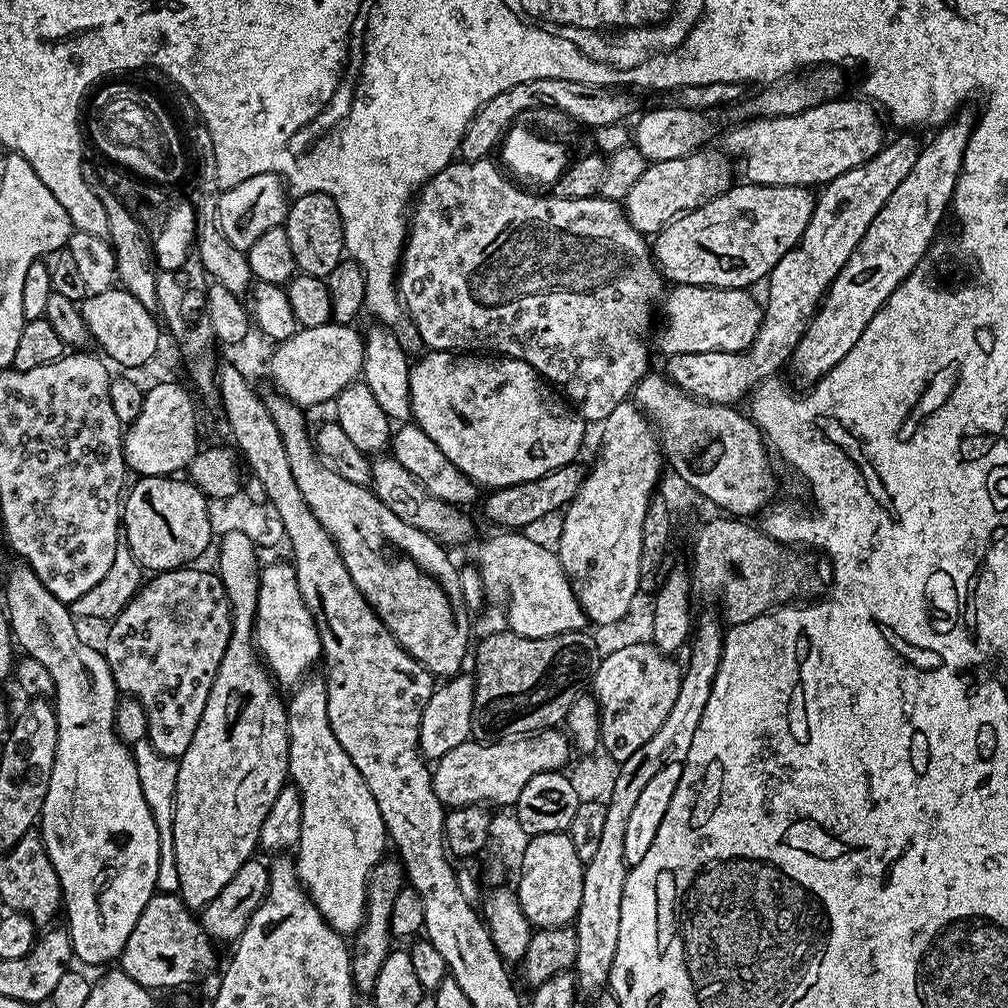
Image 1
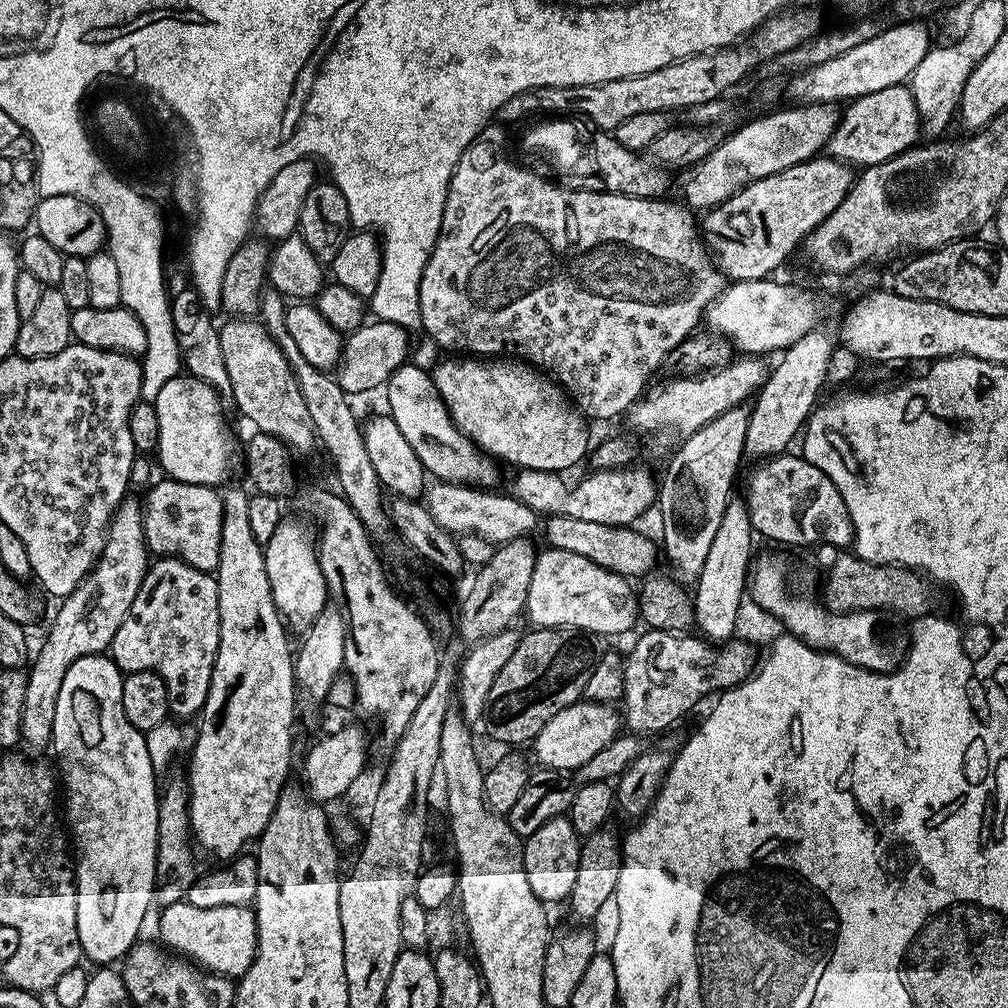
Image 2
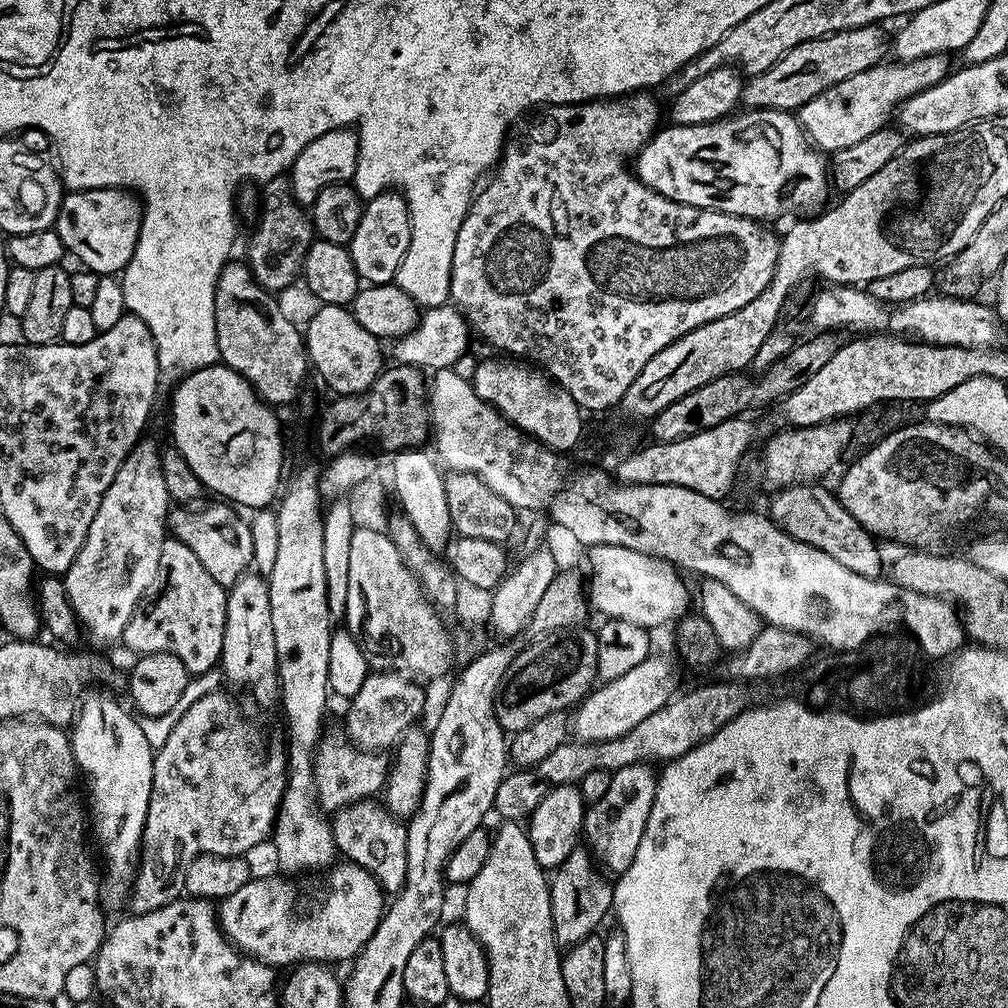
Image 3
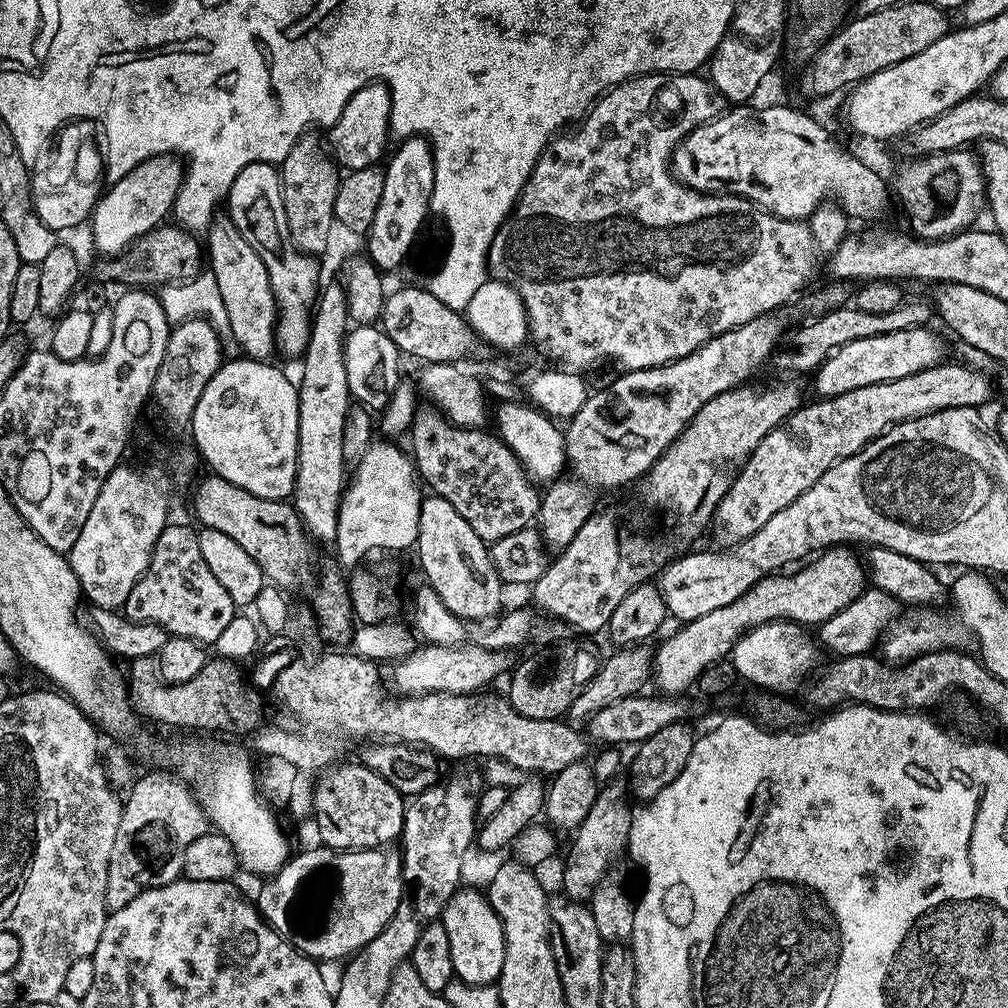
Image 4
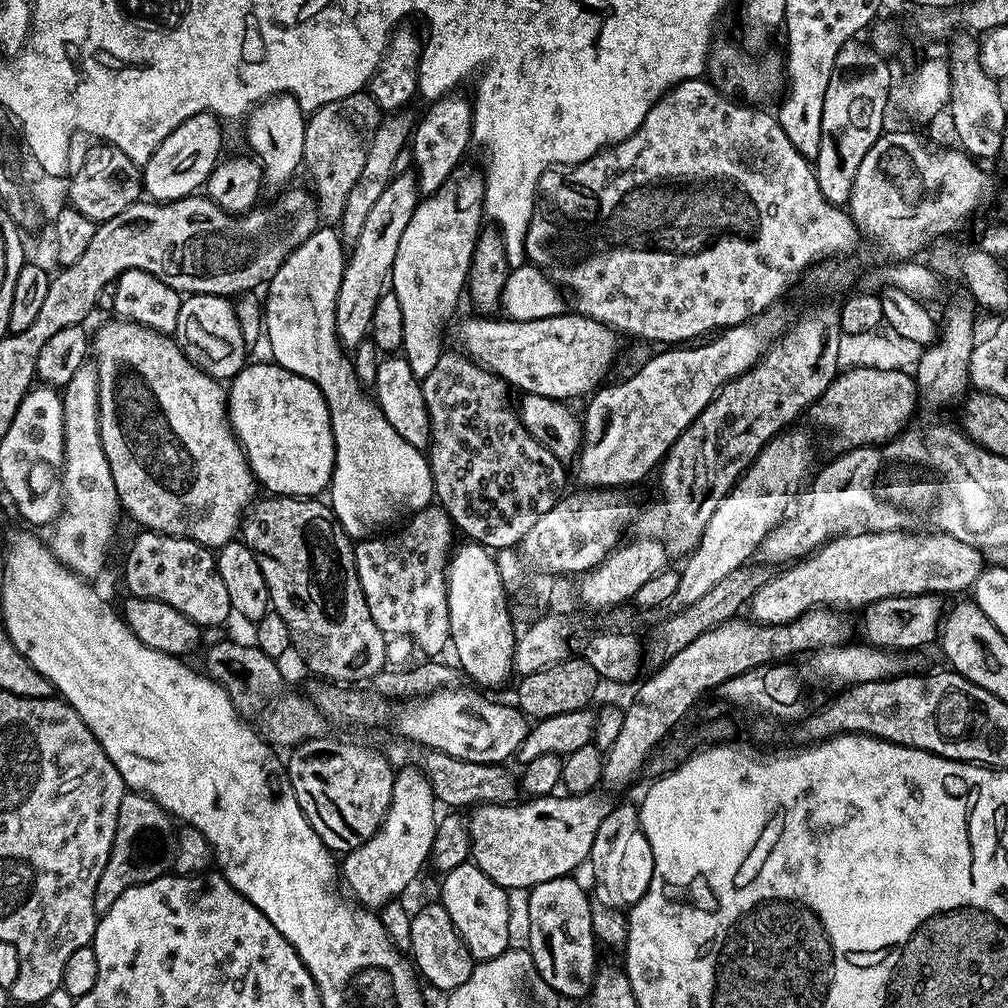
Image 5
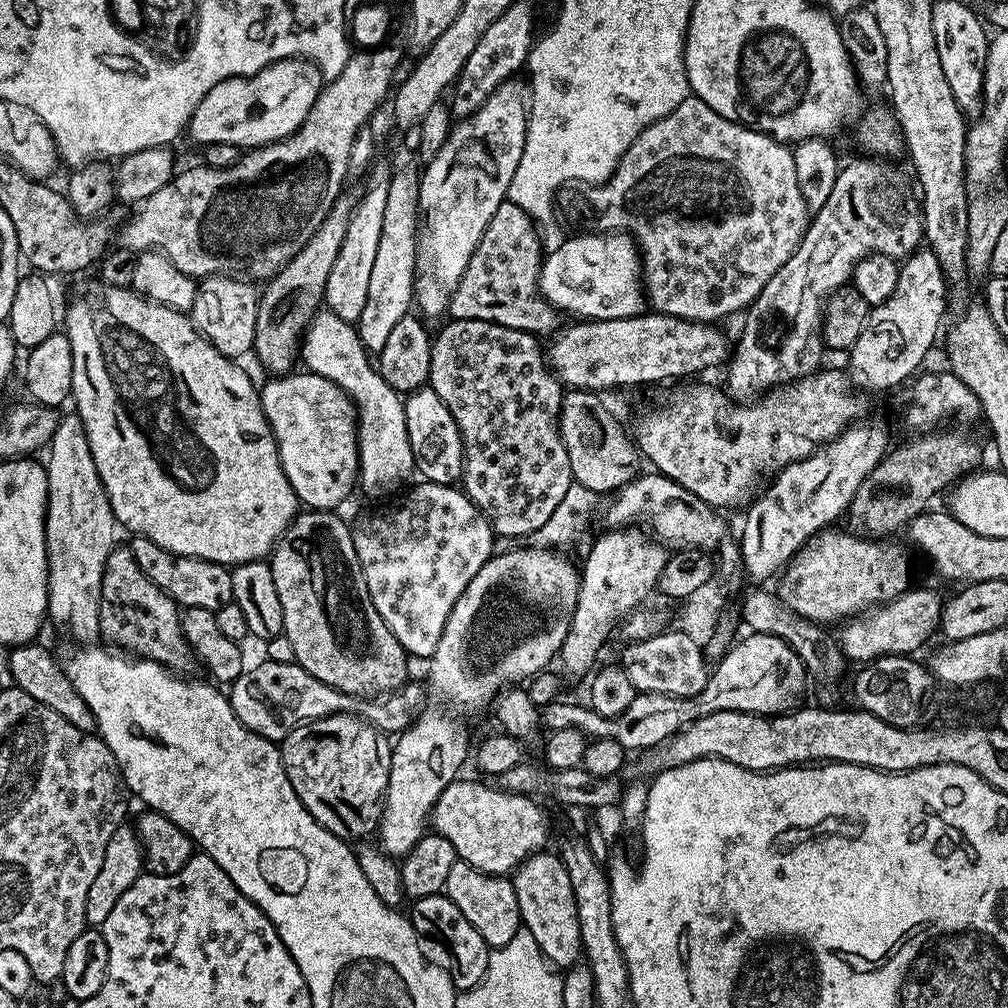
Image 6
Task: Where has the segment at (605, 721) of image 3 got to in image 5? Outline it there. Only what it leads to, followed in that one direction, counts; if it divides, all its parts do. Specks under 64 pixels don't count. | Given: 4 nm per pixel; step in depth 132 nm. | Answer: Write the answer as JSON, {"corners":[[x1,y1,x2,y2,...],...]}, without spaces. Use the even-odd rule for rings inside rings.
{"corners":[[857,532,855,534,845,534,829,540,816,551,812,552,807,558,793,563,785,570,777,571,780,572,777,576,776,573,769,575,766,586,762,586,752,596,750,601,752,613,750,613,750,616,757,624,785,624,794,618,798,618,802,614,806,614,811,608,831,608,833,610,857,608,857,610,860,610,869,604,878,602,882,598,890,598,891,596,927,596,929,594,945,594,944,592,960,592,956,594,964,594,975,584,976,579,980,577,980,573,984,571,985,567,986,561,984,556,977,548,966,546,964,542,958,542,956,538,950,538,941,532,934,532,931,534,917,534,914,532]]}

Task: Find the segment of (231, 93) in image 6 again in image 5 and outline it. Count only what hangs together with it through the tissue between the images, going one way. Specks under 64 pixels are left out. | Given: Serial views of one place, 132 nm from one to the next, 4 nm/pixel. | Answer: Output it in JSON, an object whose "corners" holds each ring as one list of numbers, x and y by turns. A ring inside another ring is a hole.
{"corners":[[271,96,261,104,256,105,246,117,248,124,248,144,253,148,264,169,264,179,268,184,287,185,292,175,295,174,304,162,304,126,306,113,300,109,293,96],[199,112,186,118,186,122,182,122,182,126,178,126,170,134,166,134,164,141,142,166,143,195,152,202,167,202,181,200,203,189,221,155,220,143,224,136,220,133,220,127,221,121,213,113]]}

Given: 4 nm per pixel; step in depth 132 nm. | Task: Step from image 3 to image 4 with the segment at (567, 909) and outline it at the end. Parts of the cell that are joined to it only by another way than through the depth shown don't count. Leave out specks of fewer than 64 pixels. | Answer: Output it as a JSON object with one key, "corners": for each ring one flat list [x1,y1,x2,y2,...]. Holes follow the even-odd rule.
{"corners":[[623,779,608,781,597,791,594,806,590,806,590,814,586,814,579,828,575,829,571,837,572,845,568,848,568,857,564,860,562,888,563,895,569,896,571,900,587,901,595,888,609,875,608,867,619,858,620,851,623,848,625,851,634,832,634,808,628,805,627,799,629,800,629,797,626,795]]}

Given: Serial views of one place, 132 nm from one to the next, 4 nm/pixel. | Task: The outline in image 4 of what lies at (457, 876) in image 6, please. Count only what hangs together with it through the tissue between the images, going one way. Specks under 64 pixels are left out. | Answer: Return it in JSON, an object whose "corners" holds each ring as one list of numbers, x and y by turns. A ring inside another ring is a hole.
{"corners":[[461,887,446,902,438,920,444,925,446,938,450,941,450,962,454,962,455,979,473,988,495,985,502,974,506,946,502,922,490,906,487,895,473,887]]}

